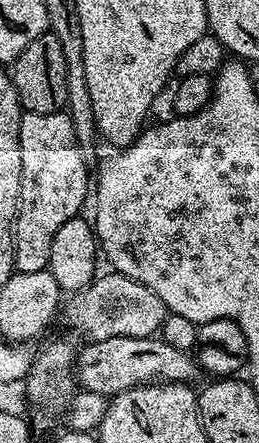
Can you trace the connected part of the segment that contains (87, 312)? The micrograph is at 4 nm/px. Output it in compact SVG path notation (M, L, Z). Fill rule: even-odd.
M116 271L102 272L86 289L64 302L63 317L77 333L89 341L116 337L153 337L167 316L165 304L153 291Z

